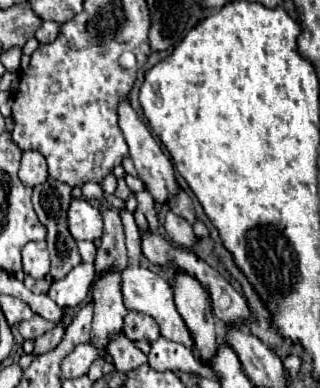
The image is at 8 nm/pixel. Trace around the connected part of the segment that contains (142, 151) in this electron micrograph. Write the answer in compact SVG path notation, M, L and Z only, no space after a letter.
M122 100L120 106L118 106L118 116L120 116L120 128L124 132L124 138L128 142L128 148L130 148L130 158L136 166L136 172L138 172L138 178L144 182L146 190L152 194L152 198L166 206L166 200L170 200L170 196L174 196L174 192L178 192L178 182L176 182L176 176L174 176L174 166L170 162L170 158L162 152L160 144L154 140L154 136L150 134L150 130L140 122L140 118L136 116L136 112L132 110L132 106Z

